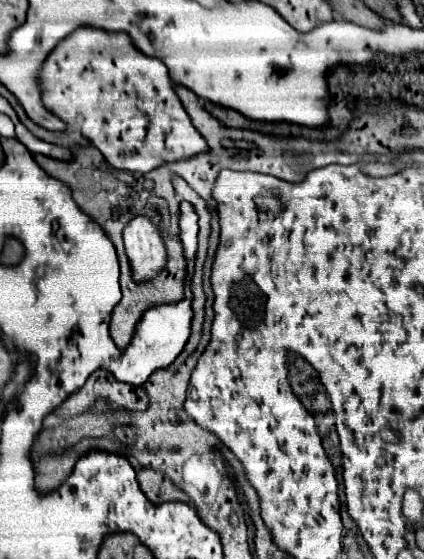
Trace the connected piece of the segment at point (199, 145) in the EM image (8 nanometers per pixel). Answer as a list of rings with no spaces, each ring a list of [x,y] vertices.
[[[78,28],[50,52],[42,68],[42,78],[42,98],[48,110],[52,110],[70,126],[82,118],[82,136],[88,138],[116,170],[146,174],[166,162],[186,160],[196,152],[208,150],[206,140],[196,132],[190,116],[174,92],[168,68],[158,58],[150,58],[138,52],[126,34],[108,34],[98,28]]]

